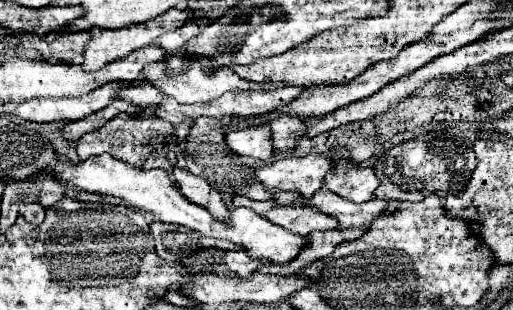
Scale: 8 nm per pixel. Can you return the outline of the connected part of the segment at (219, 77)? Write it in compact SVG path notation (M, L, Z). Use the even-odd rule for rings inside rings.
M164 59L164 61L156 61L156 63L148 63L142 73L144 73L144 77L146 77L148 83L152 83L158 91L162 91L162 93L178 99L178 103L210 101L210 99L216 99L216 97L224 95L224 93L230 91L230 89L244 89L244 91L246 91L246 89L252 89L252 91L262 89L260 83L248 83L248 81L240 79L240 77L238 77L234 71L230 71L228 67L220 67L218 71L206 73L206 71L202 71L202 67L200 67L200 63L198 63L196 59L188 59L186 71L180 71L180 73L170 73L170 71L166 69L166 59Z

